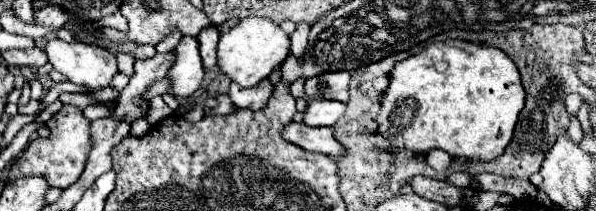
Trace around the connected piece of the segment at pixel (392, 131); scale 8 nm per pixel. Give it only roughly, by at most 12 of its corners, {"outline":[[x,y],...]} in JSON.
{"outline":[[432,42],[398,62],[376,134],[490,162],[524,88],[502,50]]}

